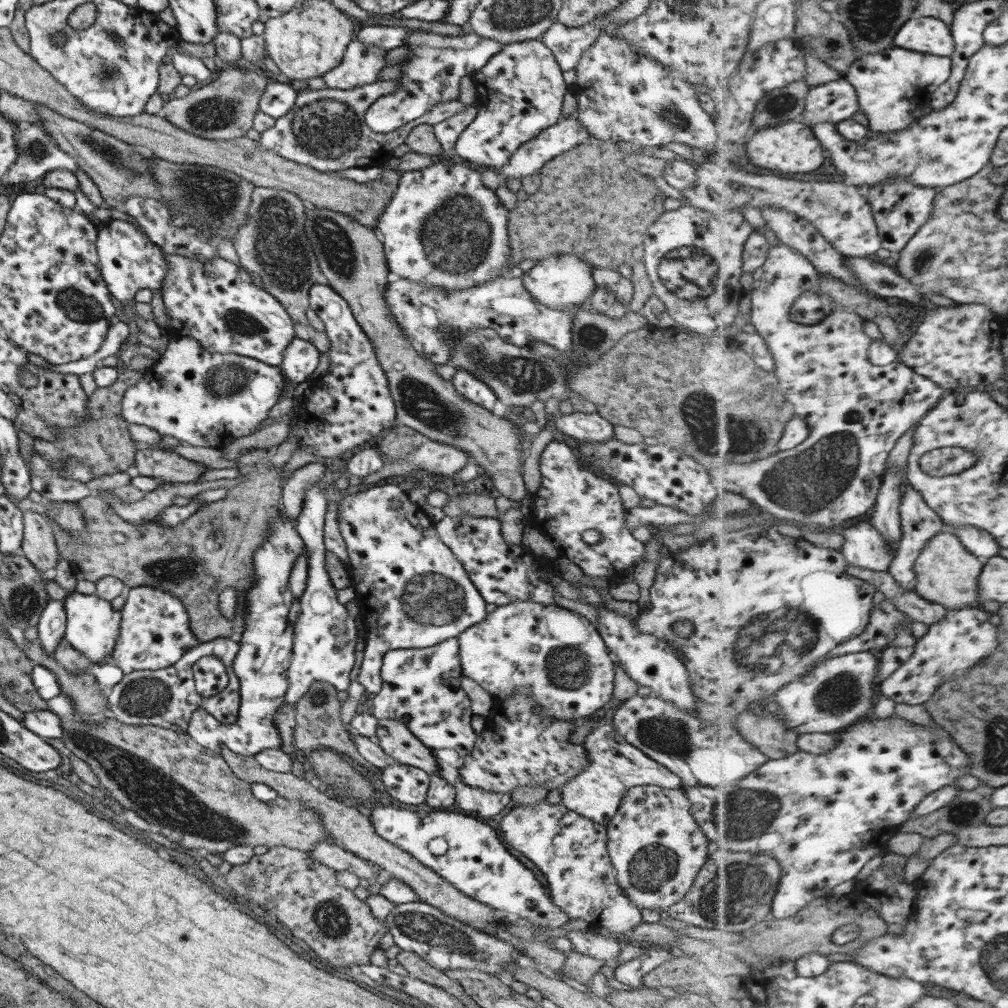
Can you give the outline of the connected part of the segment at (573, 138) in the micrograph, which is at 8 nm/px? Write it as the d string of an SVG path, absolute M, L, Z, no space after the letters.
M578 116L563 117L558 123L542 131L536 138L525 142L499 170L501 185L506 179L523 179L536 172L558 154L592 138L582 127Z

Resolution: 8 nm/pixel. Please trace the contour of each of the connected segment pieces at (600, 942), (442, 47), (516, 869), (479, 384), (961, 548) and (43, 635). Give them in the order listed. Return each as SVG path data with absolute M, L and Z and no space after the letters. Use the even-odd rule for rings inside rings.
M576 930L564 932L572 942L576 951L603 960L606 965L617 966L618 954L623 949L623 943L612 937L602 936L592 930Z
M411 30L404 46L410 47L412 55L410 59L401 62L402 75L396 80L400 84L398 91L378 98L366 111L364 122L373 132L394 132L408 122L428 114L428 110L442 104L441 102L457 100L460 94L460 80L480 71L505 45L498 44L496 39L478 36L474 32L448 37L422 30Z
M388 800L369 806L366 812L371 815L375 832L384 840L414 855L462 894L487 904L501 914L506 913L519 921L528 920L544 928L560 926L562 930L570 922L569 916L546 895L546 889L534 872L508 851L496 830L485 820L448 810L430 813L402 810ZM432 838L446 840L448 849L445 854L436 856L430 853L428 842Z
M456 369L454 379L451 381L454 388L470 402L493 412L497 400L494 391L490 390L489 386L486 386L484 382L478 380L473 374L470 374L468 370Z
M946 529L928 542L928 547L922 552L922 556L918 558L918 564L914 566L917 575L918 593L925 600L943 605L948 609L981 608L982 586L980 580L982 575L985 574L986 565L986 561L974 555L969 547L966 547L966 544L962 543L962 540L951 532L951 529Z
M51 599L40 615L37 629L39 645L45 654L54 655L60 641L64 639L67 627L67 614L62 600Z

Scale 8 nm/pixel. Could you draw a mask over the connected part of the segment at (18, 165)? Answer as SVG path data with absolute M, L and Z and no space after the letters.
M37 124L18 126L18 158L11 164L1 183L4 187L32 182L56 169L72 171L80 169L77 162L58 148L57 142Z

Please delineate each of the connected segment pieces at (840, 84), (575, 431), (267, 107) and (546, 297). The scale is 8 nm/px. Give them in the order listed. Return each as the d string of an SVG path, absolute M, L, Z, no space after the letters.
M843 78L841 80L828 82L828 84L822 84L818 87L811 88L810 96L807 100L806 112L804 112L804 117L806 117L804 122L810 126L824 122L838 124L852 119L852 116L854 116L856 112L862 112L859 93L852 83Z
M561 413L553 418L556 432L572 436L580 441L604 442L616 439L612 423L596 413Z
M270 81L259 100L259 110L276 120L295 106L298 92L288 84Z
M570 253L548 256L536 262L528 273L517 272L517 274L522 274L526 290L536 300L556 310L569 311L574 307L581 307L581 304L596 288L592 276L592 266L589 266L587 262L582 262L582 259L578 258L577 255Z

